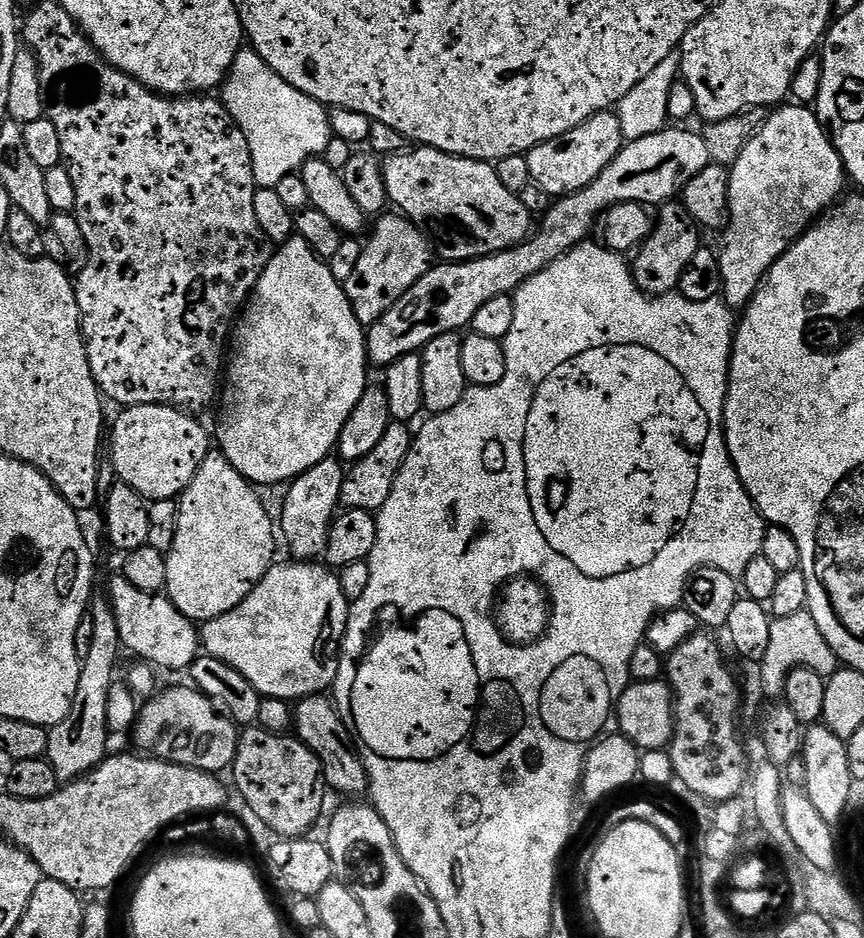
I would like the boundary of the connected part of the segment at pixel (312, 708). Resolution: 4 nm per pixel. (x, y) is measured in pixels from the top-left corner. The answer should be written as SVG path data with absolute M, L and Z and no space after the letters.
M327 695L308 696L299 701L294 708L294 732L308 749L320 759L322 765L322 780L336 792L341 792L344 798L360 798L369 791L368 772L360 760L360 753L340 713L336 711L335 703Z

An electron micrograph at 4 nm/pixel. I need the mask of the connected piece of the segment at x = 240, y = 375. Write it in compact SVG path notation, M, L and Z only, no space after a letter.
M298 235L279 245L269 255L268 265L264 273L258 278L252 295L248 297L234 327L230 333L230 355L226 360L226 383L222 388L222 400L224 405L220 408L220 425L214 428L214 440L218 443L219 451L232 463L234 470L241 472L249 484L261 486L260 484L287 485L306 470L318 466L318 462L329 459L333 455L338 438L342 434L342 426L346 426L346 418L358 406L358 398L362 398L364 391L370 387L368 380L370 365L368 362L368 342L366 339L365 325L358 322L354 310L344 293L344 286L334 278L334 274L328 269L327 263L310 250L310 246Z

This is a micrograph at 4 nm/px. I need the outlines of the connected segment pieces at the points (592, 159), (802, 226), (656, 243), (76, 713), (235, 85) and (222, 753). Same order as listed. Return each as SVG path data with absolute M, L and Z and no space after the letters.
M612 110L599 112L574 126L574 130L566 130L566 134L550 138L529 150L526 155L530 178L548 196L568 196L571 192L582 190L582 186L590 186L590 182L594 182L594 178L598 178L598 174L614 162L625 143L619 115Z
M784 104L769 113L767 122L760 125L756 132L753 133L751 139L748 140L746 146L743 148L742 154L731 165L728 173L728 222L726 231L723 233L723 235L725 234L724 245L718 248L718 255L720 257L720 269L722 270L722 299L729 308L740 310L752 301L752 296L756 293L756 289L764 281L765 274L774 266L777 258L841 199L842 193L840 191L843 190L844 184L846 185L844 163L842 163L841 156L838 154L836 148L833 147L827 129L820 123L813 109L801 104Z
M665 202L659 205L654 216L652 232L635 253L636 264L631 265L632 280L646 296L666 296L675 293L680 279L694 254L702 247L701 229L688 215L683 203Z
M93 595L90 601L94 639L90 641L89 652L80 662L78 690L74 690L74 698L70 702L70 714L66 714L66 718L62 718L62 722L58 722L48 734L46 759L62 782L71 782L88 775L110 752L108 749L110 731L106 720L107 698L114 683L112 675L116 672L116 663L120 660L122 645L109 601L101 596Z
M241 47L228 69L222 85L222 103L232 116L240 133L246 138L252 155L252 169L257 185L262 188L275 188L282 178L292 173L299 173L300 167L308 160L323 157L326 146L334 139L332 127L328 121L329 109L314 98L302 94L290 82L283 80L265 60L253 52L251 47Z
M191 686L159 692L145 708L143 705L139 709L131 729L130 737L140 747L137 749L149 758L181 764L199 772L227 773L236 760L237 725Z

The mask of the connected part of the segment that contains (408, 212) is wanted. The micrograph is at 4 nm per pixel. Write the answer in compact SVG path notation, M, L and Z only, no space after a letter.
M416 146L411 150L383 161L388 199L399 215L428 237L441 261L493 256L528 239L534 228L533 213L522 206L517 193L502 186L491 163L451 156L437 148Z

